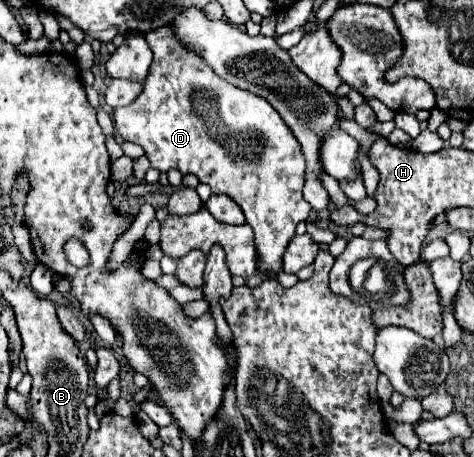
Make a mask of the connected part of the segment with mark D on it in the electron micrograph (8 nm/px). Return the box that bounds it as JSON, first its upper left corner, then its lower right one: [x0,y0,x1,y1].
[112,26,312,278]

